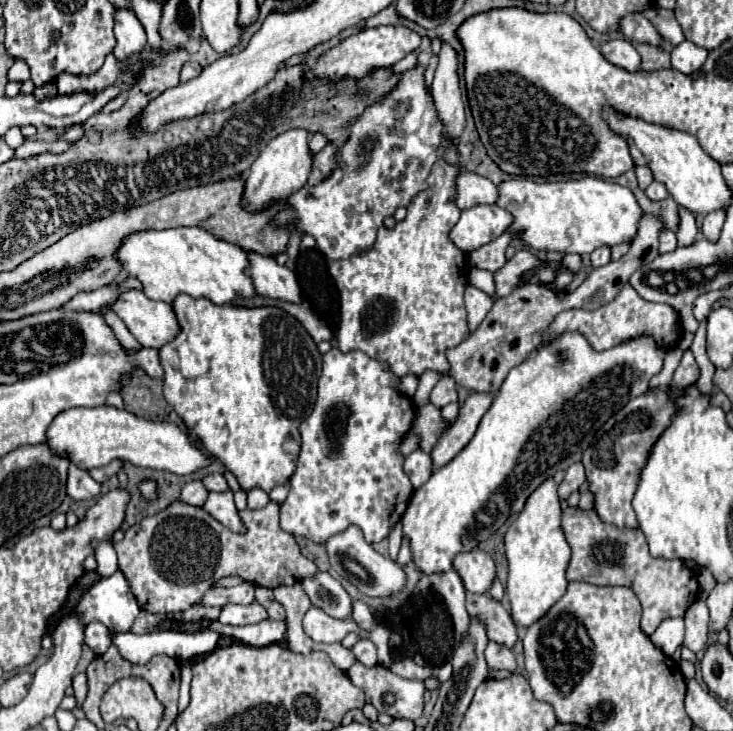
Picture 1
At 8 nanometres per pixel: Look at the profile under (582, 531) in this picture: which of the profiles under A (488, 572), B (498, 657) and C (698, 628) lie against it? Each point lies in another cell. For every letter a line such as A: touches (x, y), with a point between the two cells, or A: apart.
A: apart
B: apart
C: touches (689, 606)

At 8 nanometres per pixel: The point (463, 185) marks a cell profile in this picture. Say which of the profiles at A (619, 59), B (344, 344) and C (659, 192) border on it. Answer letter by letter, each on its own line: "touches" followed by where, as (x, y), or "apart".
A: apart
B: touches (455, 195)
C: apart

